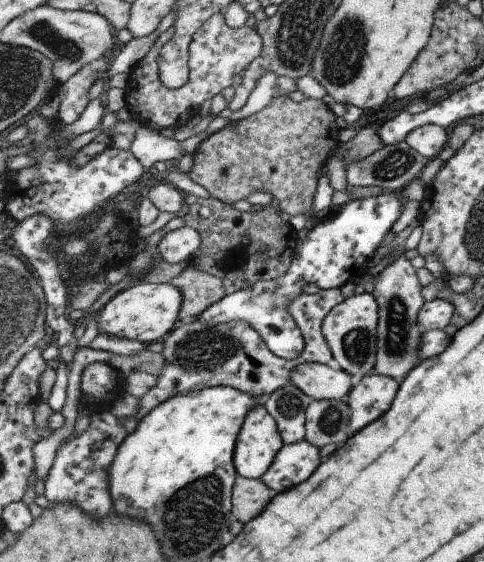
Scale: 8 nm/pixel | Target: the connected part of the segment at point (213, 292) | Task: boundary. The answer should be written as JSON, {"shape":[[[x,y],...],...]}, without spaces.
{"shape":[[[190,265],[170,283],[181,289],[183,295],[180,323],[194,321],[194,318],[226,296],[225,282],[220,276]]]}

